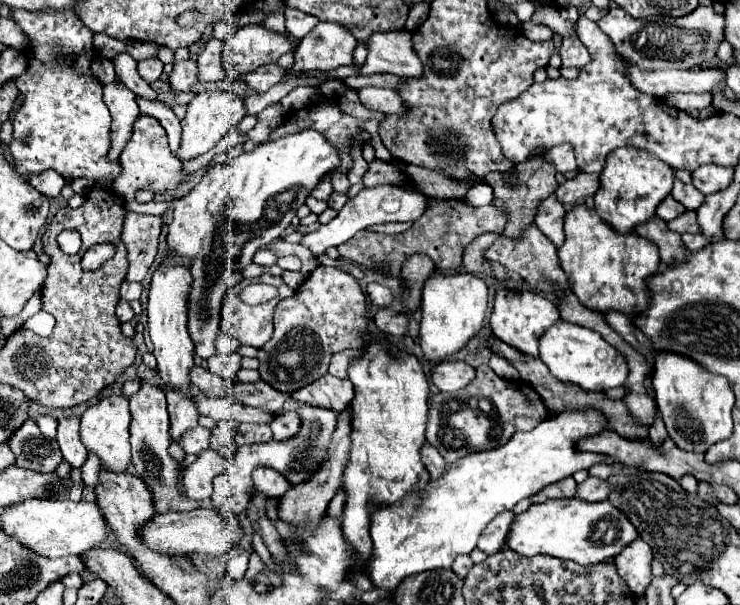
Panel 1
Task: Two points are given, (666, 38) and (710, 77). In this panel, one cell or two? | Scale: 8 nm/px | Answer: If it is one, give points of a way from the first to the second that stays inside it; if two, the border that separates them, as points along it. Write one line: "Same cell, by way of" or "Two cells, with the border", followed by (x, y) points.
Two cells, with the border (628, 65), (635, 65), (642, 71), (694, 70), (695, 68), (715, 65)

